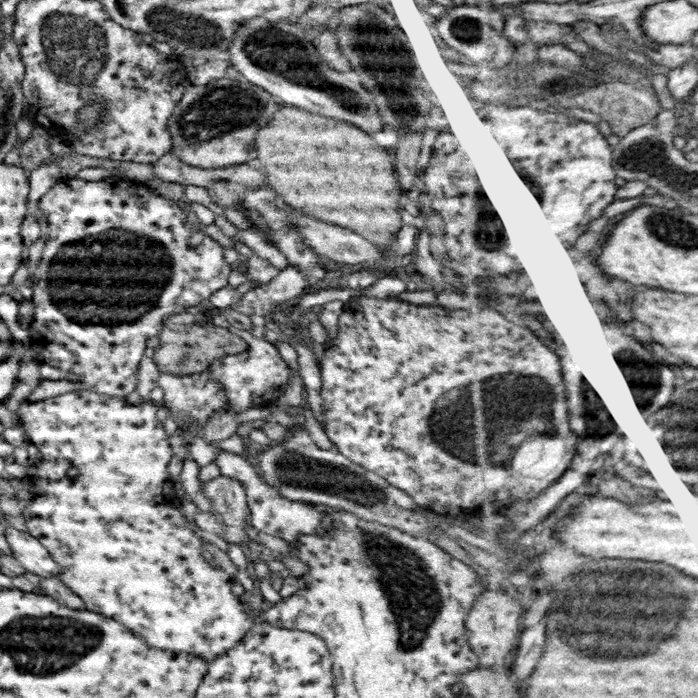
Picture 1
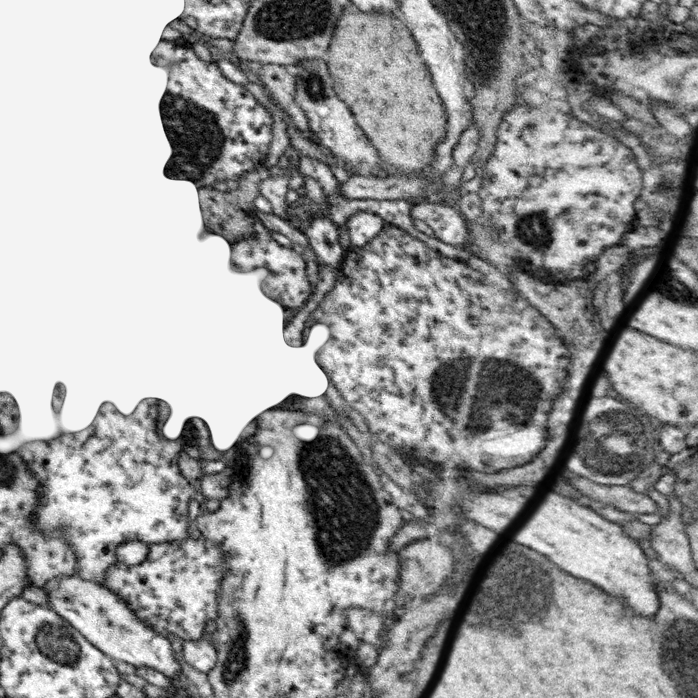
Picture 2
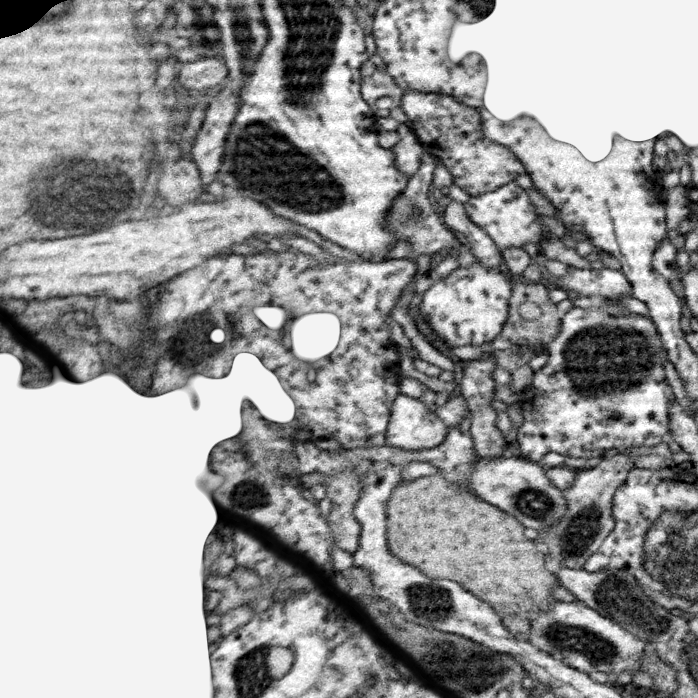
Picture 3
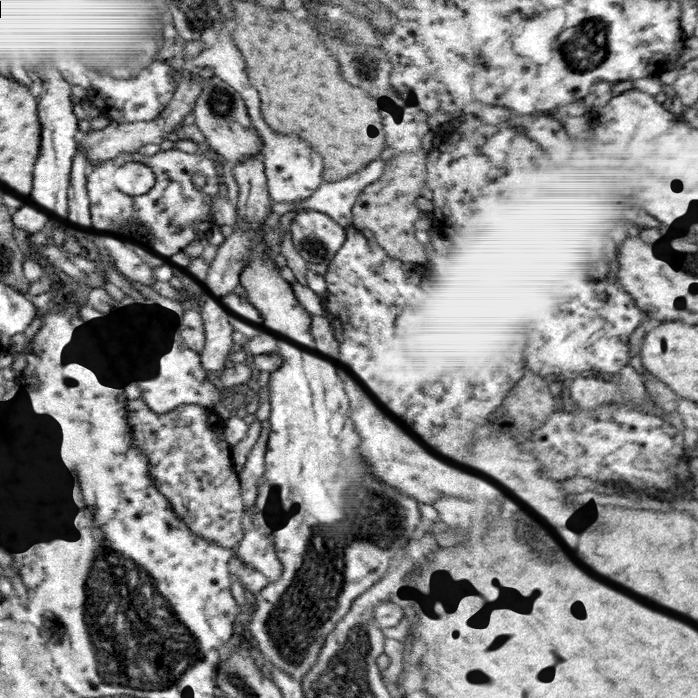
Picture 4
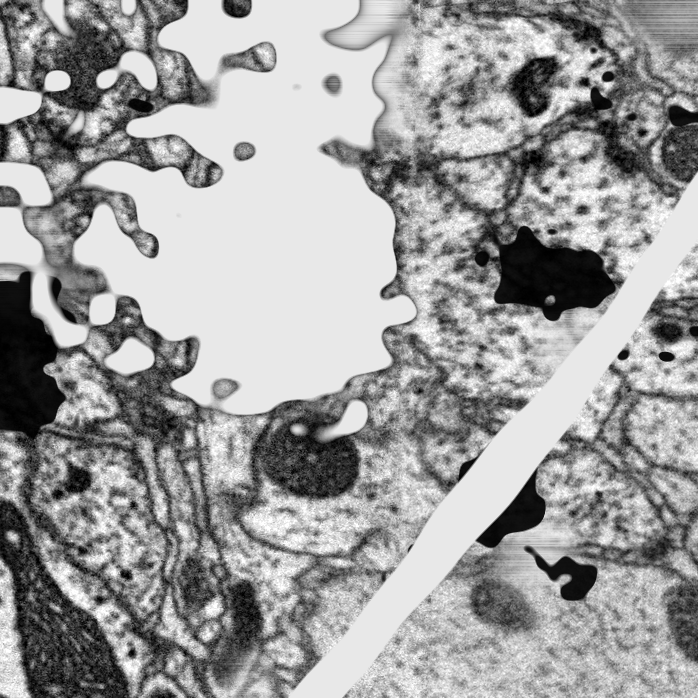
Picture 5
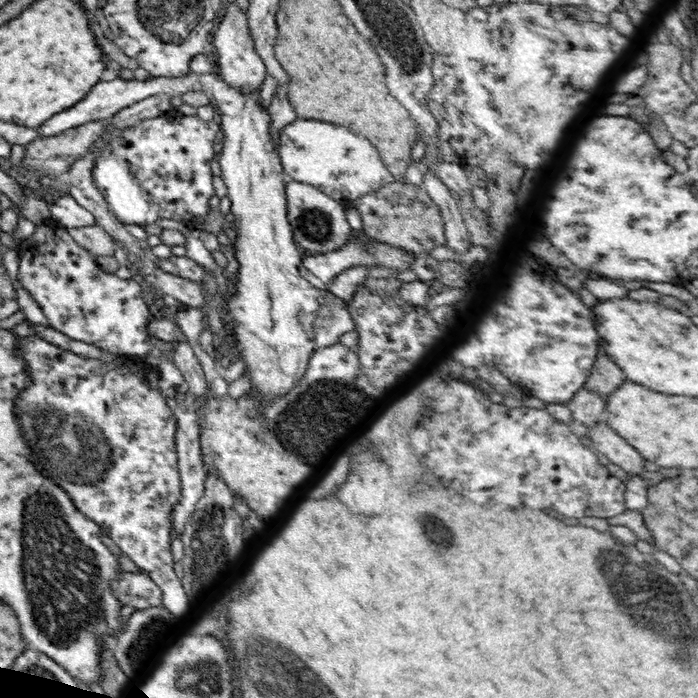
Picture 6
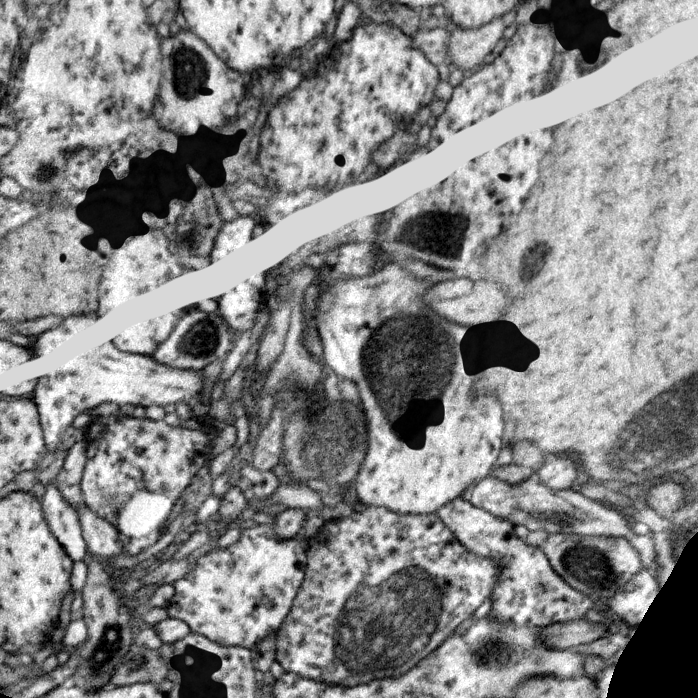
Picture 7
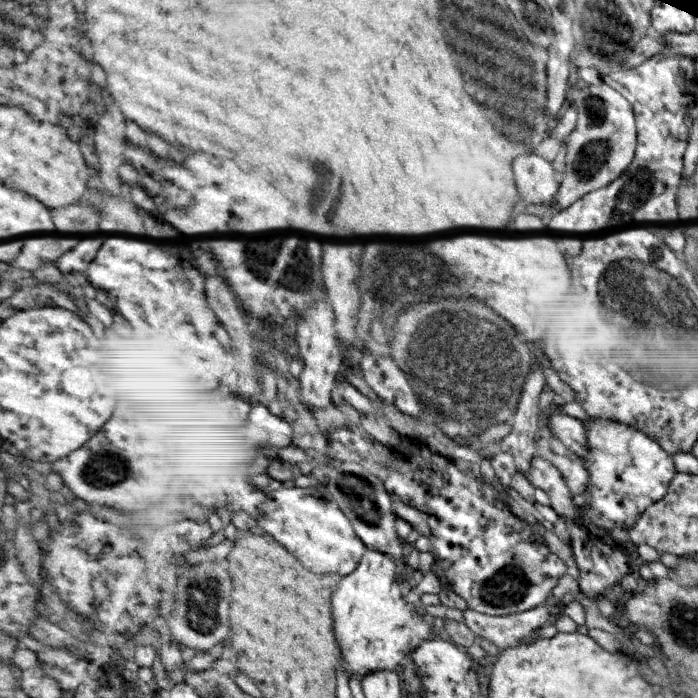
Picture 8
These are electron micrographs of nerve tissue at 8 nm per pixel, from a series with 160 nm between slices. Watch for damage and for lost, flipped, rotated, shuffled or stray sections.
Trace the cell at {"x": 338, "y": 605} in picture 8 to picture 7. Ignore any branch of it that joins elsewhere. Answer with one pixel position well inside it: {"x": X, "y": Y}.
{"x": 87, "y": 373}

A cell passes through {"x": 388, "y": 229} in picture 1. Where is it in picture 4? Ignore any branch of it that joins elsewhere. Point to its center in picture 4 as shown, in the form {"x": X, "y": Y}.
{"x": 345, "y": 127}

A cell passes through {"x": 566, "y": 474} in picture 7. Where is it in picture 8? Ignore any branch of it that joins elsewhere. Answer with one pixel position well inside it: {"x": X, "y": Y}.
{"x": 538, "y": 183}

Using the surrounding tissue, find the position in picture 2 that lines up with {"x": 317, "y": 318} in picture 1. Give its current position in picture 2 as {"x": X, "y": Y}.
{"x": 343, "y": 241}

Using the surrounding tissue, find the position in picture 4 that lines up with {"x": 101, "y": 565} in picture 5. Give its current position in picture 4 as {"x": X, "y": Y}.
{"x": 169, "y": 519}

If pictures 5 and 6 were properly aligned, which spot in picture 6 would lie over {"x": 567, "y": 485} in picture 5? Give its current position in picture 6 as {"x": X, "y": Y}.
{"x": 531, "y": 446}

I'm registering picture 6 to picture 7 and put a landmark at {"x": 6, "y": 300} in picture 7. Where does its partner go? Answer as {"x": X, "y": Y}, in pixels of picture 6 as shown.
{"x": 297, "y": 27}

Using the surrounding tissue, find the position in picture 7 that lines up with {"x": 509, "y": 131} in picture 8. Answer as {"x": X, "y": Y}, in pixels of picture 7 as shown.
{"x": 586, "y": 461}

